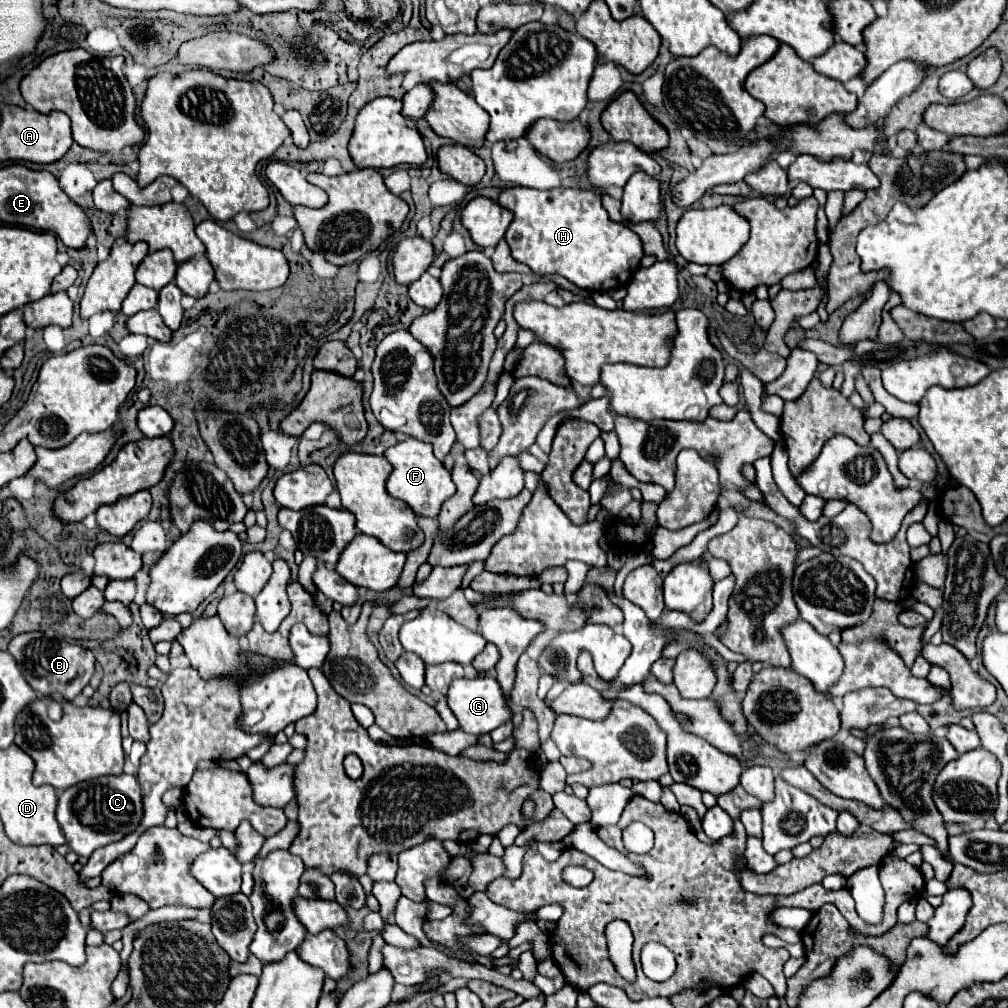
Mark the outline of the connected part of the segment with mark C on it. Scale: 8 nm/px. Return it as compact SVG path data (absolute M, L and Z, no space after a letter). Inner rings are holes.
M131 774L101 776L95 780L79 782L63 790L57 804L57 820L65 838L69 840L69 848L83 858L89 858L93 850L117 842L137 830L137 826L141 824L141 814L141 786Z

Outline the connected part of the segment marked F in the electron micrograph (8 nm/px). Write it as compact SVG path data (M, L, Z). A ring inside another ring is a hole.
M407 438L387 448L385 458L393 464L393 474L387 480L387 492L393 498L407 502L417 514L437 516L441 504L455 492L455 482L451 478L451 472L443 466L443 462L435 458L433 446L415 438Z

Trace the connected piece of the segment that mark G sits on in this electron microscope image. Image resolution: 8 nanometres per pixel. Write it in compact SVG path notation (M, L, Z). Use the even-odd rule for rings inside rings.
M491 674L485 678L455 680L447 692L447 704L453 710L453 714L457 716L461 730L465 730L467 734L475 734L475 736L487 734L487 732L493 732L495 728L503 726L505 722L513 722L513 710L509 706L509 700L503 694L497 678Z

